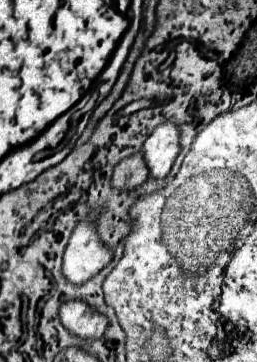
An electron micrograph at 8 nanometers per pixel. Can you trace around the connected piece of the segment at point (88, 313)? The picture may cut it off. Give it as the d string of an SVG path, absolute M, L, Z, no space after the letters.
M69 300L59 310L61 324L75 336L81 338L99 338L103 336L109 320L93 306L85 304L83 300Z

